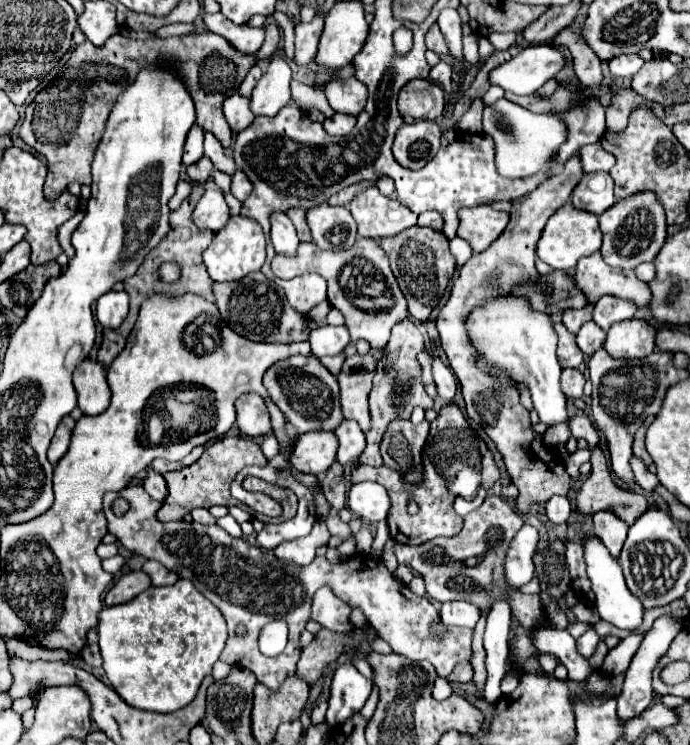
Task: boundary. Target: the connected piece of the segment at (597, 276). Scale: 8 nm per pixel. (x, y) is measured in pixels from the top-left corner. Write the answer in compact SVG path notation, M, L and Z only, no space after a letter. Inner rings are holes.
M600 252L580 258L576 266L576 286L588 296L590 304L604 294L614 294L624 300L632 300L638 308L648 306L652 292L646 282L642 282L632 270L612 268L604 262Z

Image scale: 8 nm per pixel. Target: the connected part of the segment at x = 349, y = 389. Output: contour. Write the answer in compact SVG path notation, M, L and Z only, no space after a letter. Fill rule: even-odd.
M350 356L344 360L342 372L338 374L340 404L346 420L356 420L364 432L370 430L368 394L372 388L372 376L376 372L374 356Z

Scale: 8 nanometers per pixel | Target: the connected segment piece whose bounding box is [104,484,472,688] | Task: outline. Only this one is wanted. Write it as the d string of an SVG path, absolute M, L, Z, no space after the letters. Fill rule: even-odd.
M138 484L124 488L124 492L110 492L104 496L108 530L124 548L138 556L158 560L180 578L190 580L214 606L218 606L230 632L220 660L252 670L258 682L268 684L268 688L278 688L290 674L296 672L296 662L302 652L300 634L310 622L312 596L320 586L330 586L332 592L350 608L360 608L370 628L374 628L396 654L402 654L408 660L428 660L442 678L448 678L460 660L470 660L472 630L448 626L448 634L436 636L430 630L430 624L440 620L438 610L426 596L412 594L404 582L396 580L380 558L370 554L354 554L340 564L330 564L324 556L316 556L312 564L298 566L294 562L280 560L274 556L274 552L256 548L242 538L232 538L216 524L206 526L192 520L166 524L158 522L156 512L160 506L162 502L152 500ZM116 498L126 498L130 504L130 510L120 518L112 512L112 502ZM272 620L284 620L288 624L288 644L282 654L268 658L258 650L258 636L264 624ZM238 624L246 628L244 636L236 634Z

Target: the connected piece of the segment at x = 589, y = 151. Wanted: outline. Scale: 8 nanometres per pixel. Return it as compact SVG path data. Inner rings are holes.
M598 142L580 148L580 160L584 172L608 172L614 166L614 156L606 152Z

